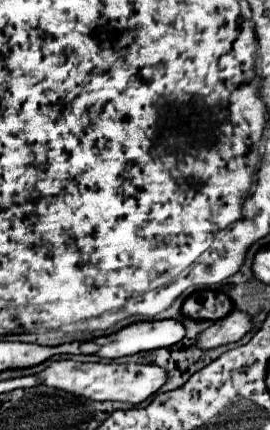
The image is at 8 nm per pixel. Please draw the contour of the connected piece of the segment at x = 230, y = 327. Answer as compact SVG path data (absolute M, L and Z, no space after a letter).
M233 311L225 319L215 321L207 331L203 331L197 339L197 347L201 349L213 349L219 345L235 343L243 335L247 335L253 329L253 319L249 313Z

